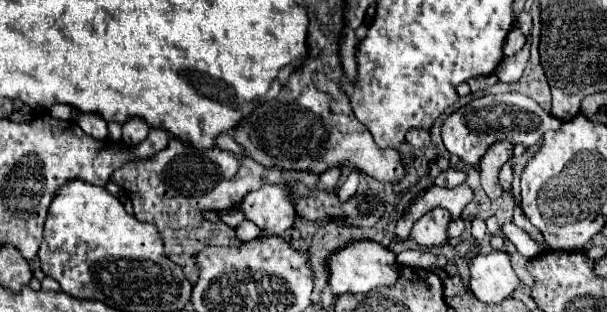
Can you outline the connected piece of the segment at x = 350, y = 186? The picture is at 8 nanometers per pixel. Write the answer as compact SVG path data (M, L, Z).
M354 168L354 170L348 174L348 178L344 180L344 184L340 186L340 200L346 202L346 200L356 192L356 188L358 188L358 180L360 180L360 170Z

